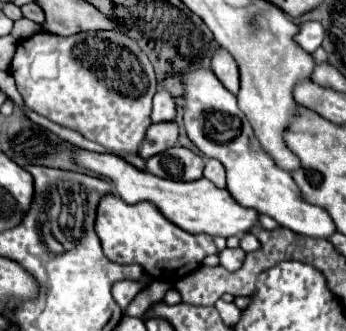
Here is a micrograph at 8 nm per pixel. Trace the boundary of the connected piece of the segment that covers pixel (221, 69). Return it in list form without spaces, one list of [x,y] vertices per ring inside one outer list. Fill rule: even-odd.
[[[218,48],[216,54],[212,56],[212,72],[224,84],[226,90],[230,90],[232,94],[238,94],[238,86],[240,86],[238,66],[236,66],[236,60],[224,48]]]

